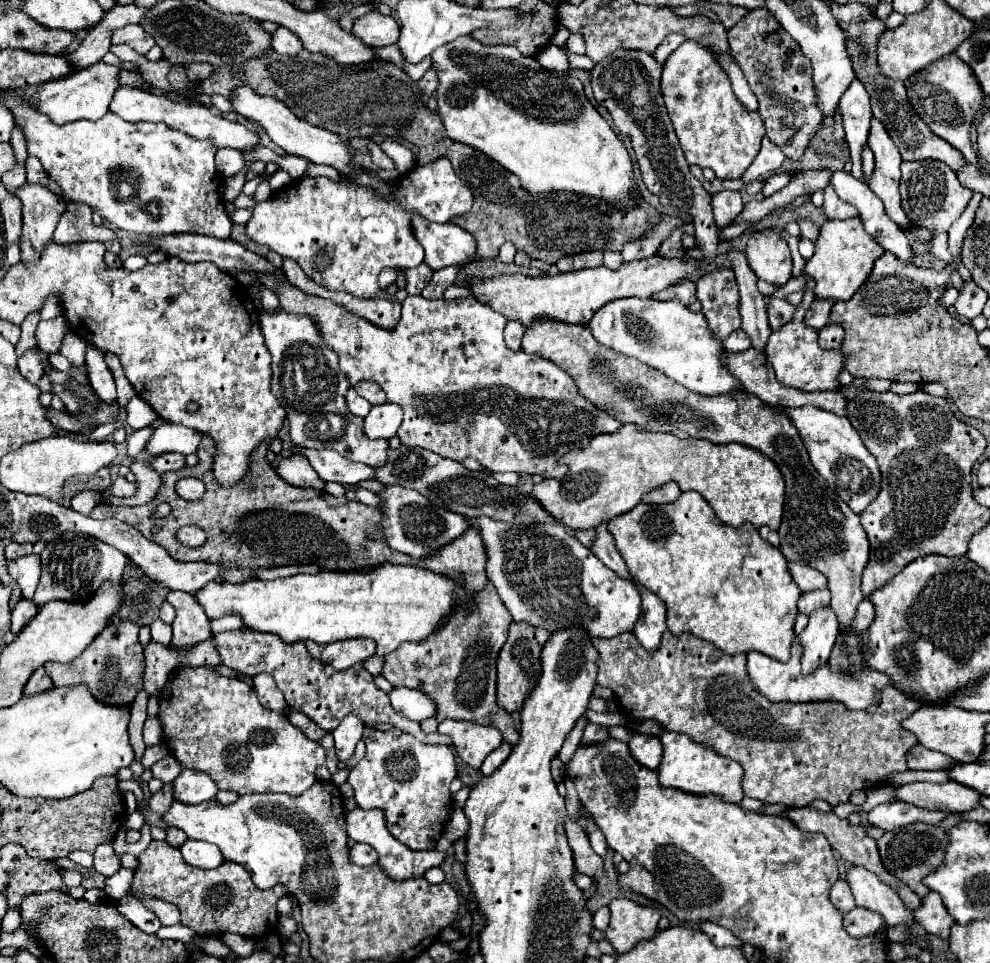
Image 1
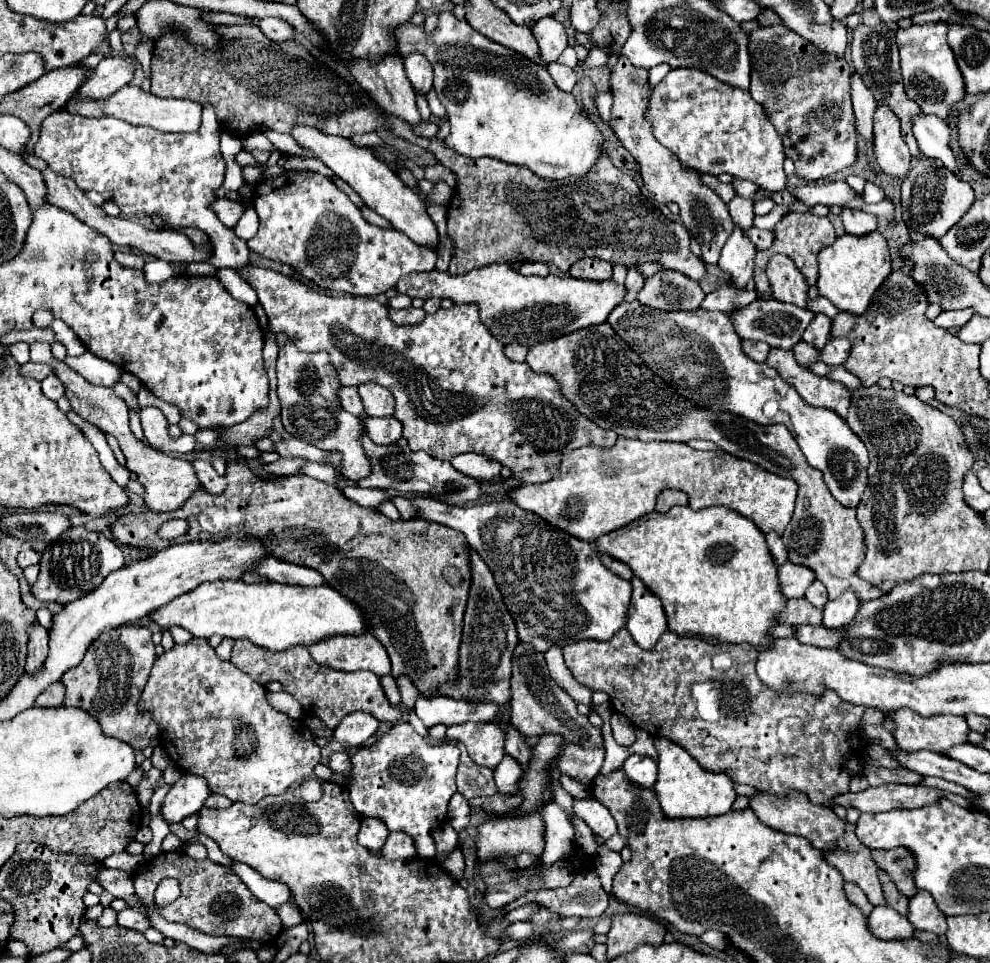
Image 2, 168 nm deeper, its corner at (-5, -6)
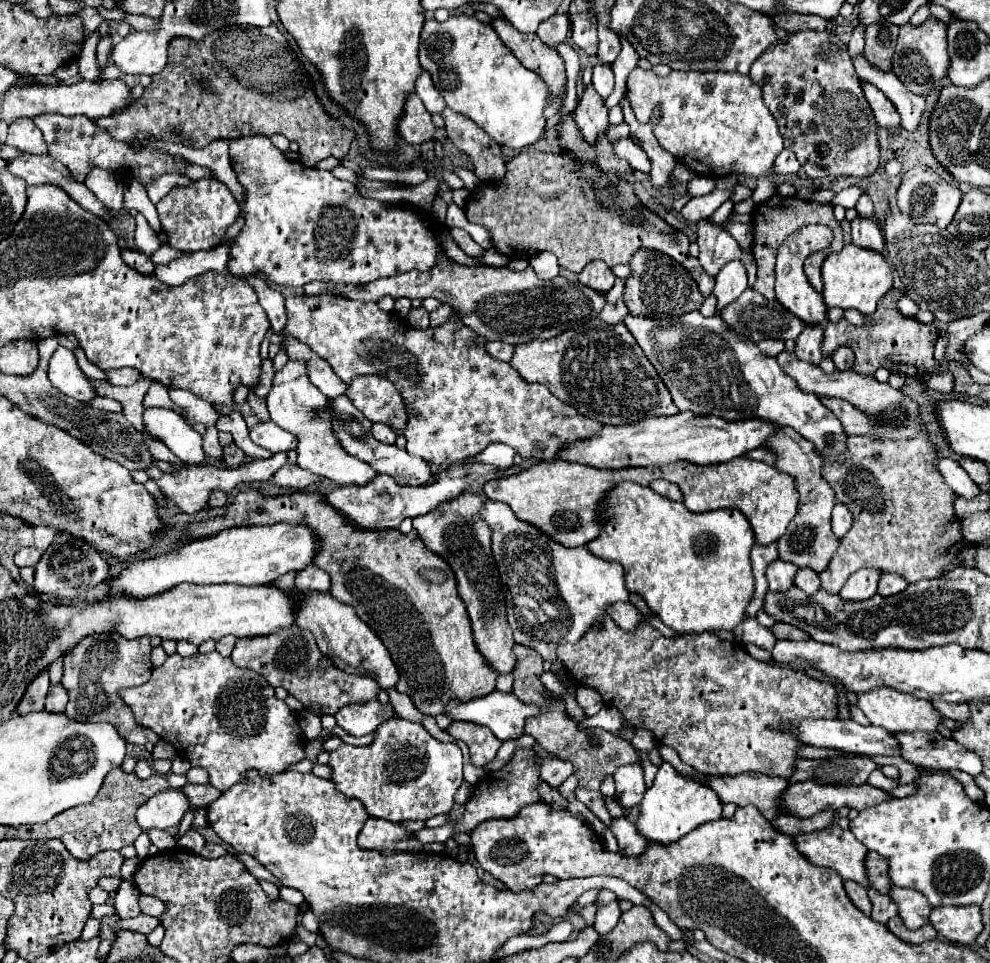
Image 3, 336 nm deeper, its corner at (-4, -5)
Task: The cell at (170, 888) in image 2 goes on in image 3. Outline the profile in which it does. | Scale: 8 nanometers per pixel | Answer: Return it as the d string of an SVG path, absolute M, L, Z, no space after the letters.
M142 895L140 897L140 907L142 907L142 913L150 913L154 917L160 917L164 913L164 903L156 897L148 897L148 895Z

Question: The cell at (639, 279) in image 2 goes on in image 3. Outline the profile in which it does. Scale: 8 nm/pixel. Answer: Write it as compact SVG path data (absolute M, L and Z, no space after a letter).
M620 299L620 301L614 303L614 305L604 305L604 309L600 311L598 317L600 317L604 323L608 323L608 325L618 325L618 323L624 321L626 315L628 315L628 309L626 309L624 301Z

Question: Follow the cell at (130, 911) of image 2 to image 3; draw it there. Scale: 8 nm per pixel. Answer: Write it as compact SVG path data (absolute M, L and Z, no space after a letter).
M122 881L120 889L116 891L116 903L114 903L114 907L118 909L118 915L120 915L122 919L140 915L138 899L140 899L140 891L138 891L138 887L134 885L134 881Z

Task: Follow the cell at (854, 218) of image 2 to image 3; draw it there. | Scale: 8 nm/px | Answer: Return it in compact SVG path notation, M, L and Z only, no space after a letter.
M854 219L852 221L852 243L876 253L884 253L884 237L880 227L872 219Z

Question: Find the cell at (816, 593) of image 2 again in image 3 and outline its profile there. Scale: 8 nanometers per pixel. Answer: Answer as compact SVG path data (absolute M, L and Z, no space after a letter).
M800 567L794 575L794 585L798 585L802 591L806 593L816 593L818 587L820 587L820 577L818 573L814 573L812 569L806 569L806 567Z

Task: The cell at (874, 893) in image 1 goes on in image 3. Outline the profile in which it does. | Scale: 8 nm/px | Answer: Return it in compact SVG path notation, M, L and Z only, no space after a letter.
M836 823L822 829L822 831L812 831L812 833L798 833L794 837L794 843L798 845L798 851L808 859L812 861L814 865L824 865L824 867L830 867L834 869L844 881L850 879L850 881L856 881L864 887L866 885L866 869L864 869L864 859L866 859L866 847L852 835L850 829L840 829Z

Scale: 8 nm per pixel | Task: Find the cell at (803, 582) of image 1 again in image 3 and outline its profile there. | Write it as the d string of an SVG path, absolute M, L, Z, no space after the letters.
M776 559L774 563L768 565L766 569L766 579L770 585L770 591L786 591L790 589L790 585L794 585L794 573L798 571L798 567L794 563Z

